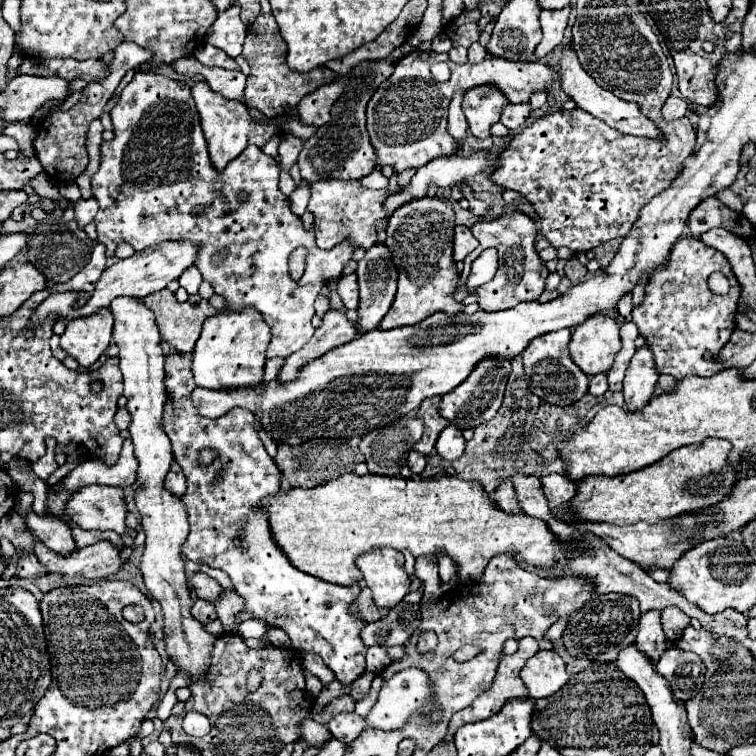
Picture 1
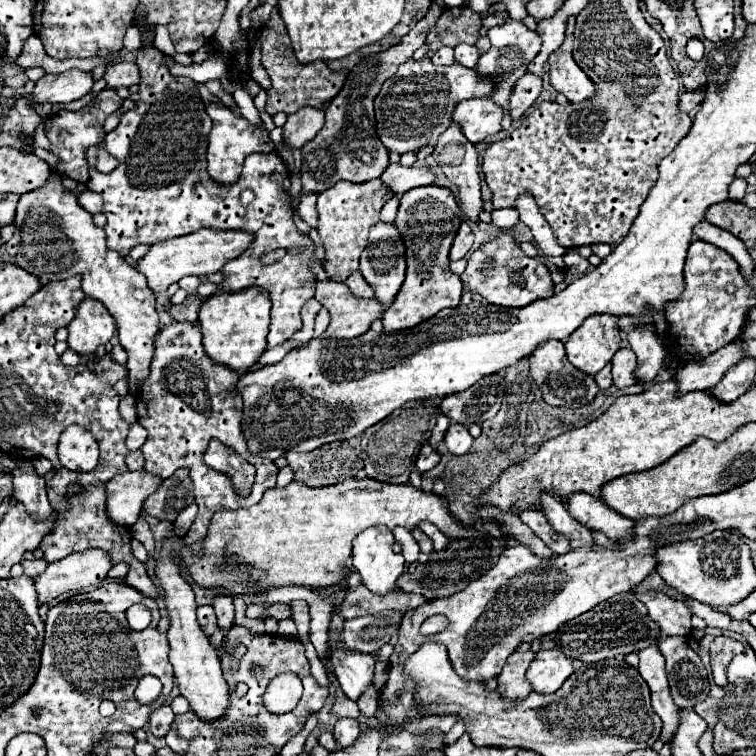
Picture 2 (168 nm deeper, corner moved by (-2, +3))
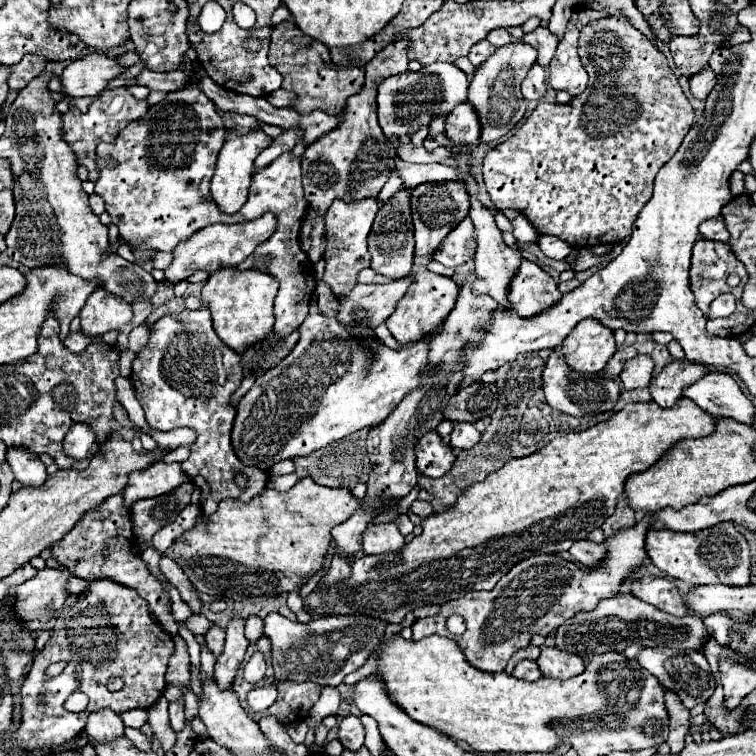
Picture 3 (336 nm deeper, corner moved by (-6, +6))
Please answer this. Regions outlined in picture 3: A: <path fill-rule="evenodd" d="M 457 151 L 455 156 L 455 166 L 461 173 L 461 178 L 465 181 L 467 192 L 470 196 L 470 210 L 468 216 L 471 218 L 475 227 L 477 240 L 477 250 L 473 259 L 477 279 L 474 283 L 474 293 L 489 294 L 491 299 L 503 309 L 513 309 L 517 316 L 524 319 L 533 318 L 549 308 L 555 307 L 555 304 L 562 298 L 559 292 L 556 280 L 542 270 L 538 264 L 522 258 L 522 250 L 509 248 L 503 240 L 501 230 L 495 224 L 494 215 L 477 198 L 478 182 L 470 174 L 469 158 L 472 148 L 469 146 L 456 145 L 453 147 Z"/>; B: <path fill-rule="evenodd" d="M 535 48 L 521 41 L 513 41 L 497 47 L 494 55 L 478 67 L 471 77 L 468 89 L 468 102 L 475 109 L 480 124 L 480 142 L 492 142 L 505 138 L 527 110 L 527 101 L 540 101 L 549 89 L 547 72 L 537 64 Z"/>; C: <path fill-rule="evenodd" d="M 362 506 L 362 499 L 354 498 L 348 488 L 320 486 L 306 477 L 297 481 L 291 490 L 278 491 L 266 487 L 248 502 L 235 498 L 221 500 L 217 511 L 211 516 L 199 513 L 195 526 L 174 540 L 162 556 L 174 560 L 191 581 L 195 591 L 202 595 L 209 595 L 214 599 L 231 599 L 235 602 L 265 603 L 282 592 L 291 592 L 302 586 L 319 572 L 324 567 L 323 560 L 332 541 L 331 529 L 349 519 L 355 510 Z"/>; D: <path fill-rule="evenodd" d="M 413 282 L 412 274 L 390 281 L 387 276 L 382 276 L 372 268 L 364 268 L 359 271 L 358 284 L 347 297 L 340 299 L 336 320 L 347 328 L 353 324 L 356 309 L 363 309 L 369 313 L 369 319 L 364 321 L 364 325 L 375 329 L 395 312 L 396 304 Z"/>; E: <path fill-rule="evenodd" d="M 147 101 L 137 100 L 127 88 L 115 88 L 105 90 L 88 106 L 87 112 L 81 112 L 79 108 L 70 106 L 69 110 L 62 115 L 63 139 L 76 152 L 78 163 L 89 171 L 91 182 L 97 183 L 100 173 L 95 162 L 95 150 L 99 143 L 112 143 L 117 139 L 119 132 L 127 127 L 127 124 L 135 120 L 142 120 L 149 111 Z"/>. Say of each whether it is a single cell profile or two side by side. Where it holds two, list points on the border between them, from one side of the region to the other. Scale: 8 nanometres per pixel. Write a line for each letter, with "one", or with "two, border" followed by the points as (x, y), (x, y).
A: two, border (522, 258), (518, 271), (509, 285), (507, 296), (512, 308)
B: two, border (535, 60), (520, 83), (520, 92), (526, 101)
C: one
D: two, border (389, 282), (373, 283), (358, 283)
E: one

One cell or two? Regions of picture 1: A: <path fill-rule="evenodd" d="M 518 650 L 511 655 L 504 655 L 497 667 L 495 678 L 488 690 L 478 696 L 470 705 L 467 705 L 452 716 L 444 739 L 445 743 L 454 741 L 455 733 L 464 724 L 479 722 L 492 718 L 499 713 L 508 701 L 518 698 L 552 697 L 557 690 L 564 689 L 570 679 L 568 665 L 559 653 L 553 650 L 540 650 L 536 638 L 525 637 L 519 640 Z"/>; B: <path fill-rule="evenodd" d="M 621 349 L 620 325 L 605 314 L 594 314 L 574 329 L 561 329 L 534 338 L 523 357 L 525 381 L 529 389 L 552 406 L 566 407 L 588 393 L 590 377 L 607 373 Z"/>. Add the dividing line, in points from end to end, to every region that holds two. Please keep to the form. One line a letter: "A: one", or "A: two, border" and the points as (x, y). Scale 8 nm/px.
A: two, border (538, 651), (522, 666), (519, 673), (519, 677), (530, 697)
B: two, border (572, 329), (567, 344), (568, 355), (589, 377)

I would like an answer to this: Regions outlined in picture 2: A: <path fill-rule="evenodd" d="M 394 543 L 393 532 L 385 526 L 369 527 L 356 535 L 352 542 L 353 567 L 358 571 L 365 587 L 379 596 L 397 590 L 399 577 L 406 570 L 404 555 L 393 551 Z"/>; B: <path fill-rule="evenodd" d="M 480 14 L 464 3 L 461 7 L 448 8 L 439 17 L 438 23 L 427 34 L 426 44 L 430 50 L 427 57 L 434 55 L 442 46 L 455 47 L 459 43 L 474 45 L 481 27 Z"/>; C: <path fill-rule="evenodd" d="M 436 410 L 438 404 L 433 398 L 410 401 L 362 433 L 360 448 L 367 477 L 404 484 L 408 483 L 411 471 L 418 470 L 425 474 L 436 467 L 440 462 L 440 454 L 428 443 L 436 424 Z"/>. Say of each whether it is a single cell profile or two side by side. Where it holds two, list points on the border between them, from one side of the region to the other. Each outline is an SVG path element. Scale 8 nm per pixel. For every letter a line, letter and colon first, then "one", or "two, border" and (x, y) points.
A: one
B: one
C: two, border (427, 442), (419, 448), (414, 463), (416, 469)

